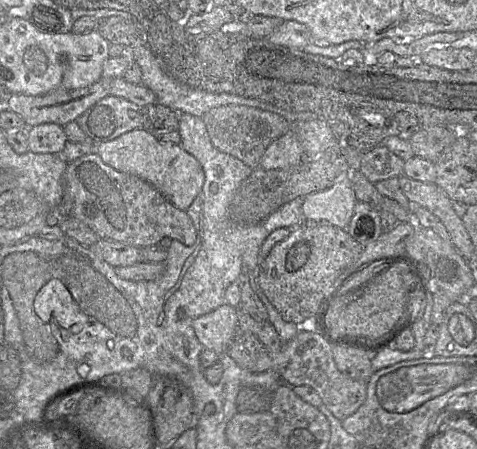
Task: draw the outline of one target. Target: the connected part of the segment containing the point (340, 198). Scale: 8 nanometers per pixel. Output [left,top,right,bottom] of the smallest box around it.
[302,173,357,230]

